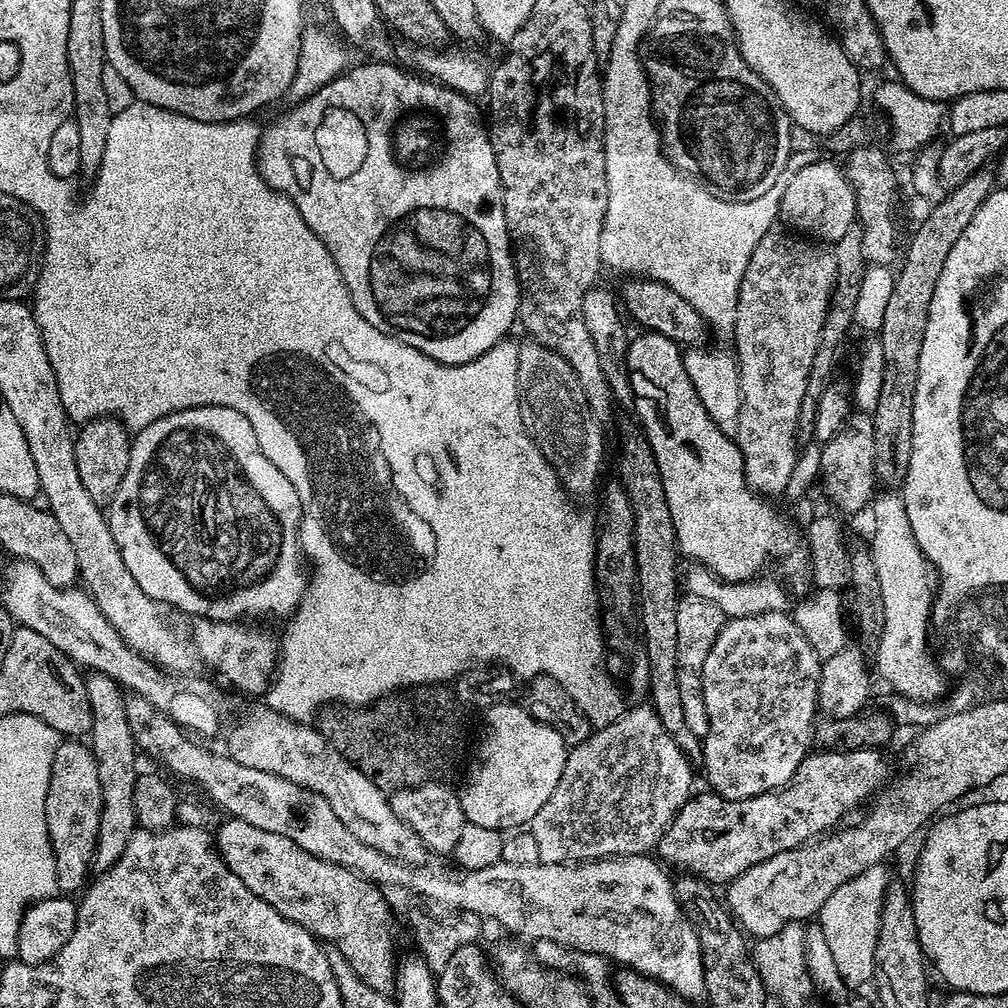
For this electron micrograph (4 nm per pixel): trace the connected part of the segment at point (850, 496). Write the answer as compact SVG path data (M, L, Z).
M860 410L851 415L840 432L820 448L822 486L824 484L829 498L844 512L860 512L864 507L867 509L877 495L877 443L875 419Z

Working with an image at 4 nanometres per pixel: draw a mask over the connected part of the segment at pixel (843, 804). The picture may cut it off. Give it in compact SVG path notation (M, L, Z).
M880 748L812 750L798 766L792 783L775 792L729 798L711 790L697 791L689 796L662 834L659 855L669 865L685 868L685 873L716 886L727 885L750 870L750 866L817 839L835 829L843 821L840 819L850 815L859 804L867 805L890 779L888 760L882 753Z

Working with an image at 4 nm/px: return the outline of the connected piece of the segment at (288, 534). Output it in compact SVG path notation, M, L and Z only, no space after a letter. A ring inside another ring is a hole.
M203 404L197 408L183 408L177 412L158 418L150 426L135 433L130 454L130 466L122 486L111 497L110 523L116 541L124 555L126 566L150 598L173 606L181 613L198 612L200 616L211 619L240 620L256 618L252 616L288 616L291 617L300 607L300 600L308 591L309 573L306 571L306 550L300 545L300 530L306 516L306 504L300 489L282 472L279 466L264 451L261 436L256 432L250 418L225 404Z

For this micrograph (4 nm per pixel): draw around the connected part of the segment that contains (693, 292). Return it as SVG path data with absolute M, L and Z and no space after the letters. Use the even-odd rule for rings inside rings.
M632 12L632 24L616 28L616 35L610 44L612 49L602 68L604 149L608 179L608 205L601 235L604 264L632 276L642 275L655 280L666 277L667 284L691 300L711 327L713 324L718 331L731 333L736 326L742 274L746 274L754 246L762 242L767 232L773 231L775 224L772 223L781 215L780 203L791 178L788 174L780 176L778 182L766 190L766 194L741 200L717 194L697 177L676 167L665 155L662 132L654 119L654 88L650 83L650 72L646 60L640 57L642 41L647 37L648 30L648 12Z

